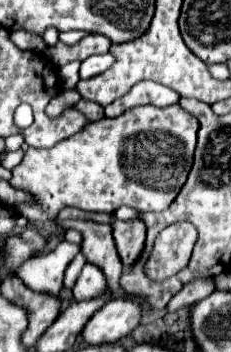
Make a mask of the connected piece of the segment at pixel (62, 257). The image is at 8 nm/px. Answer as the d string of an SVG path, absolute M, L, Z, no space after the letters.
M61 241L53 251L33 255L21 267L17 267L17 275L31 287L33 291L47 291L51 295L59 295L63 287L63 273L71 259L77 255L79 245Z

